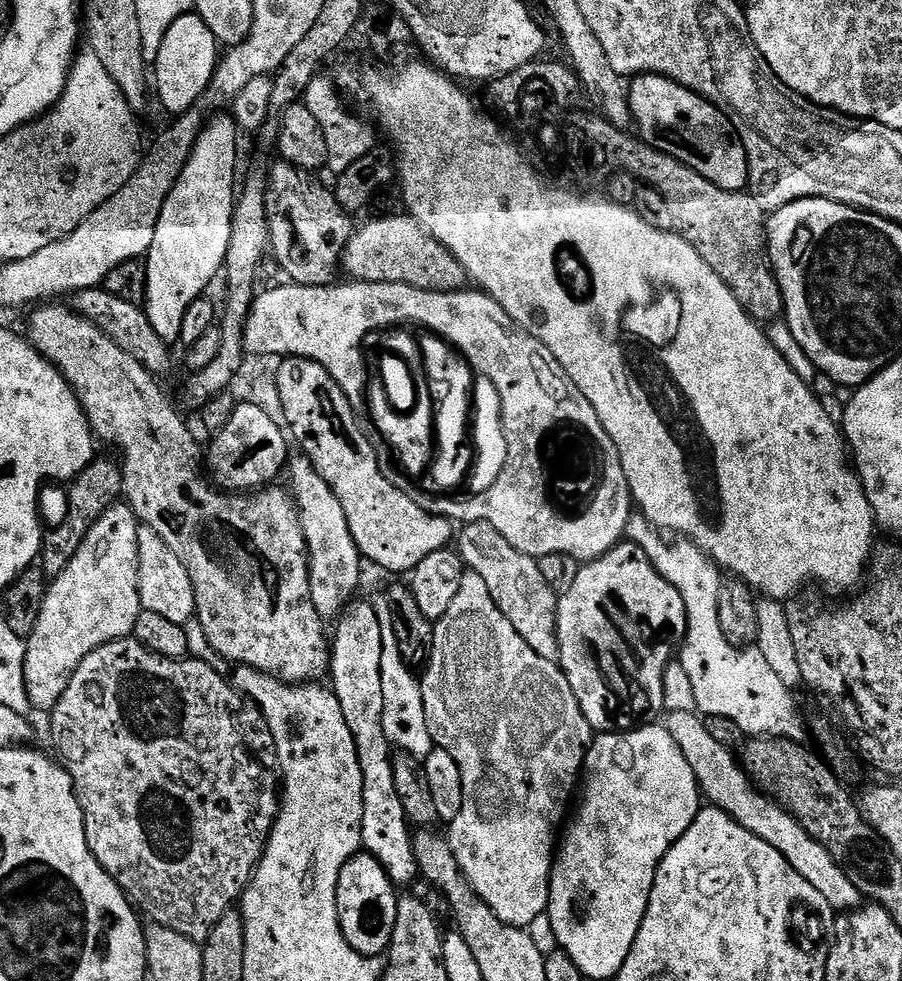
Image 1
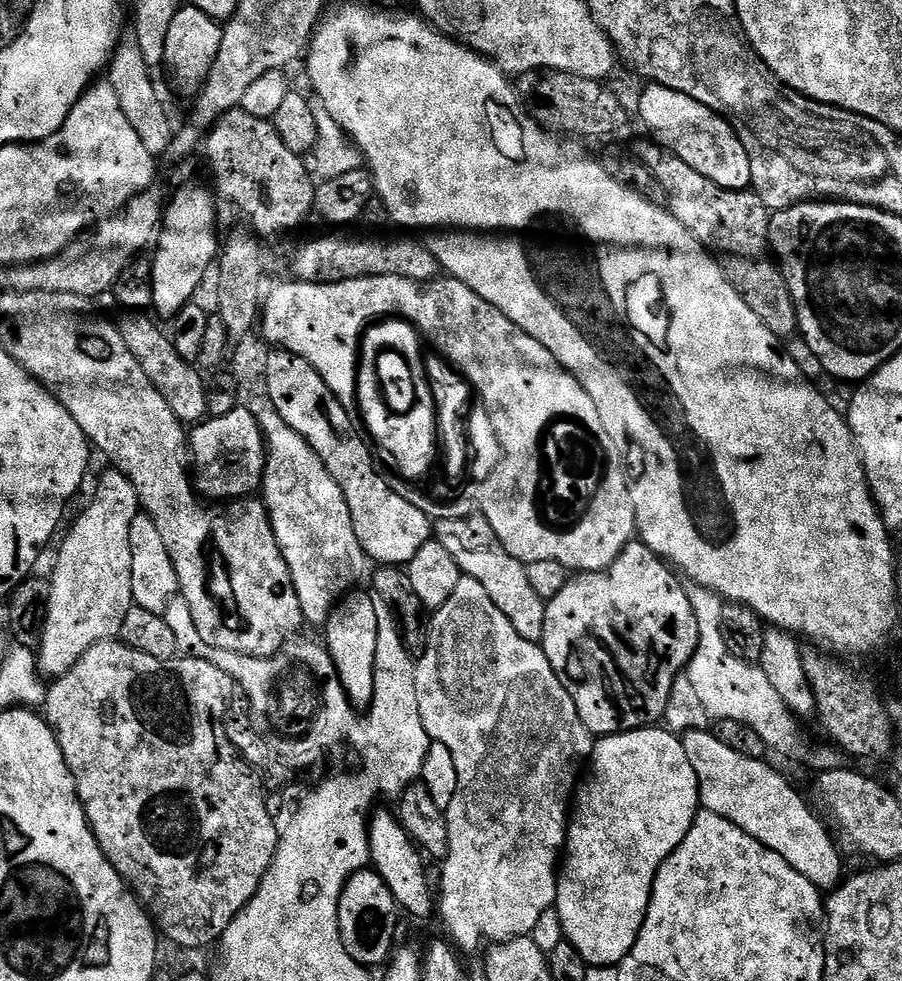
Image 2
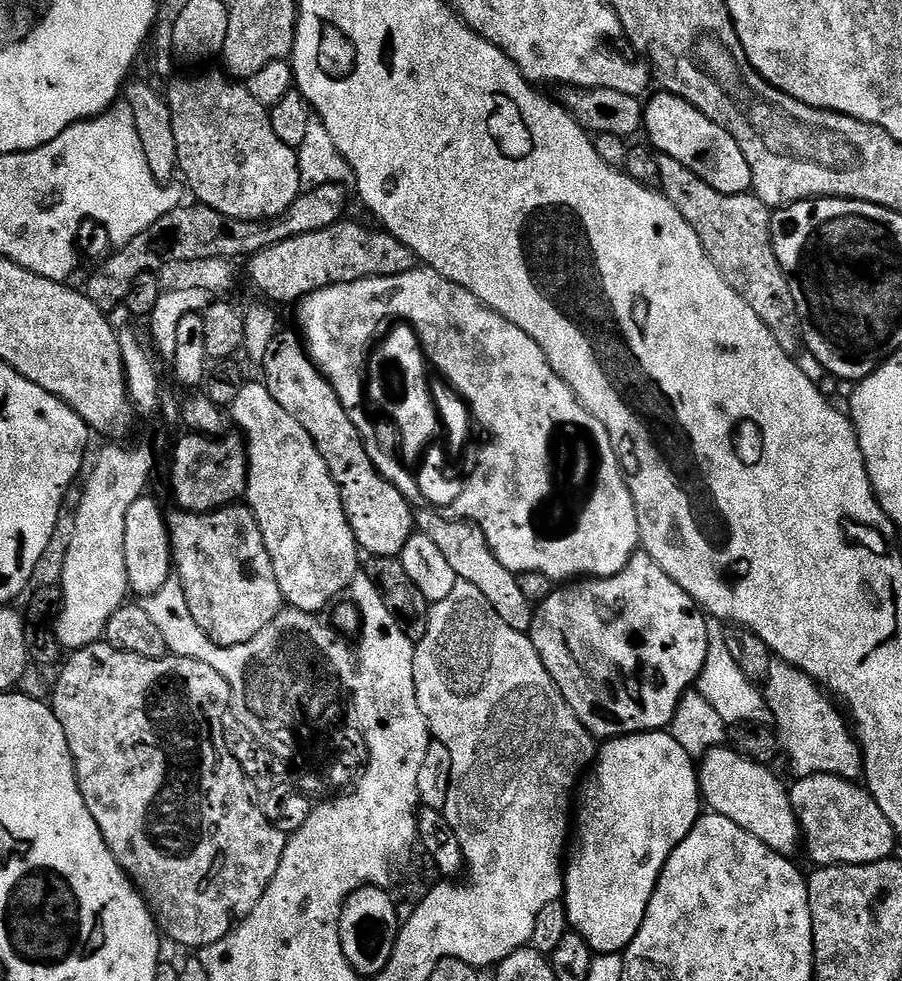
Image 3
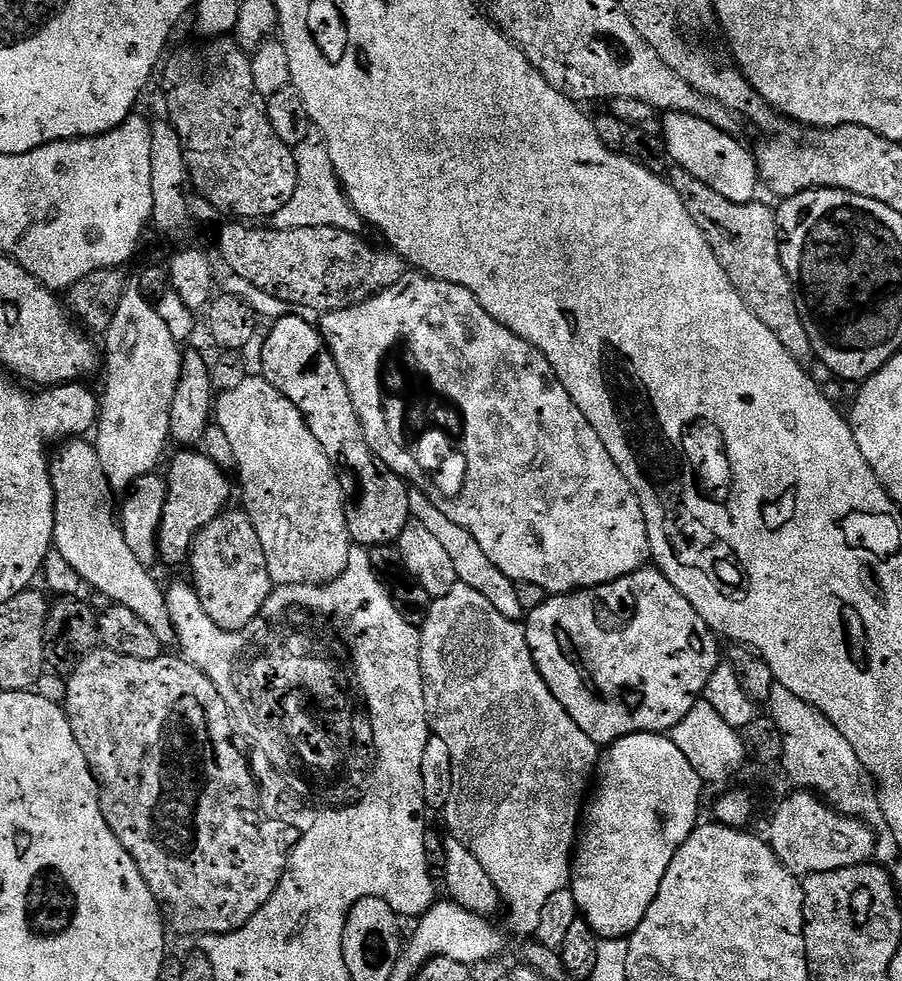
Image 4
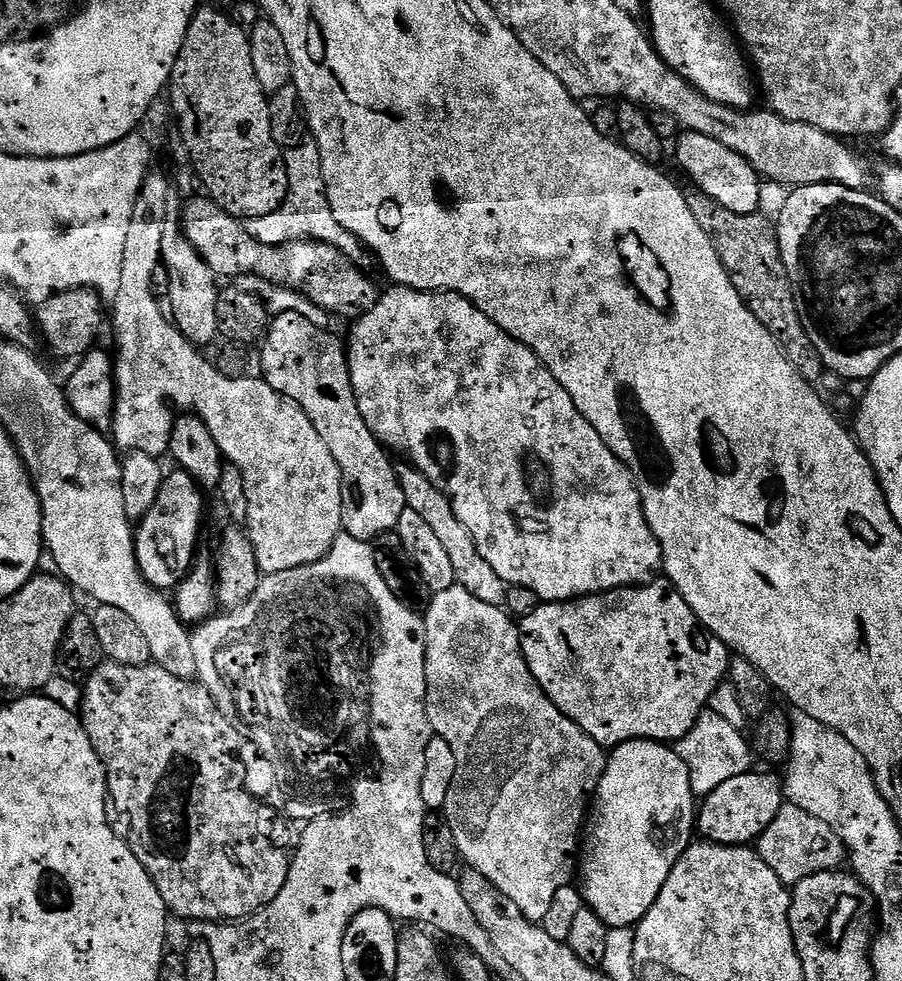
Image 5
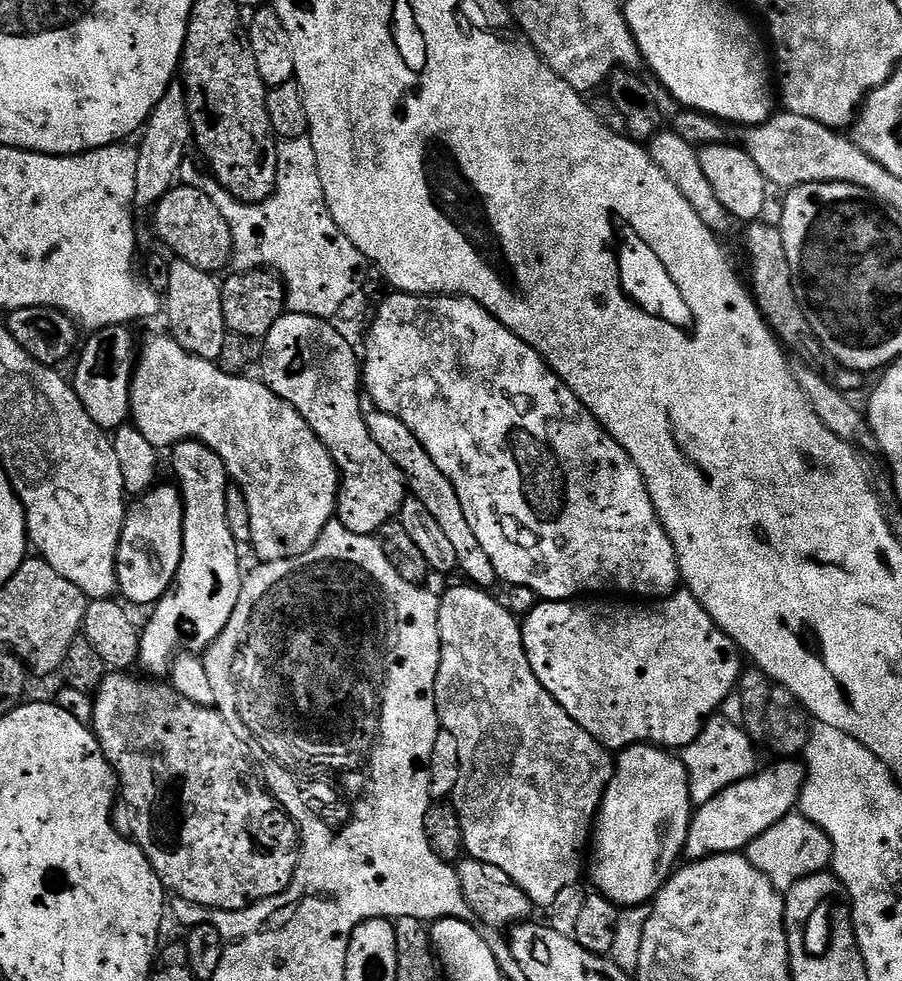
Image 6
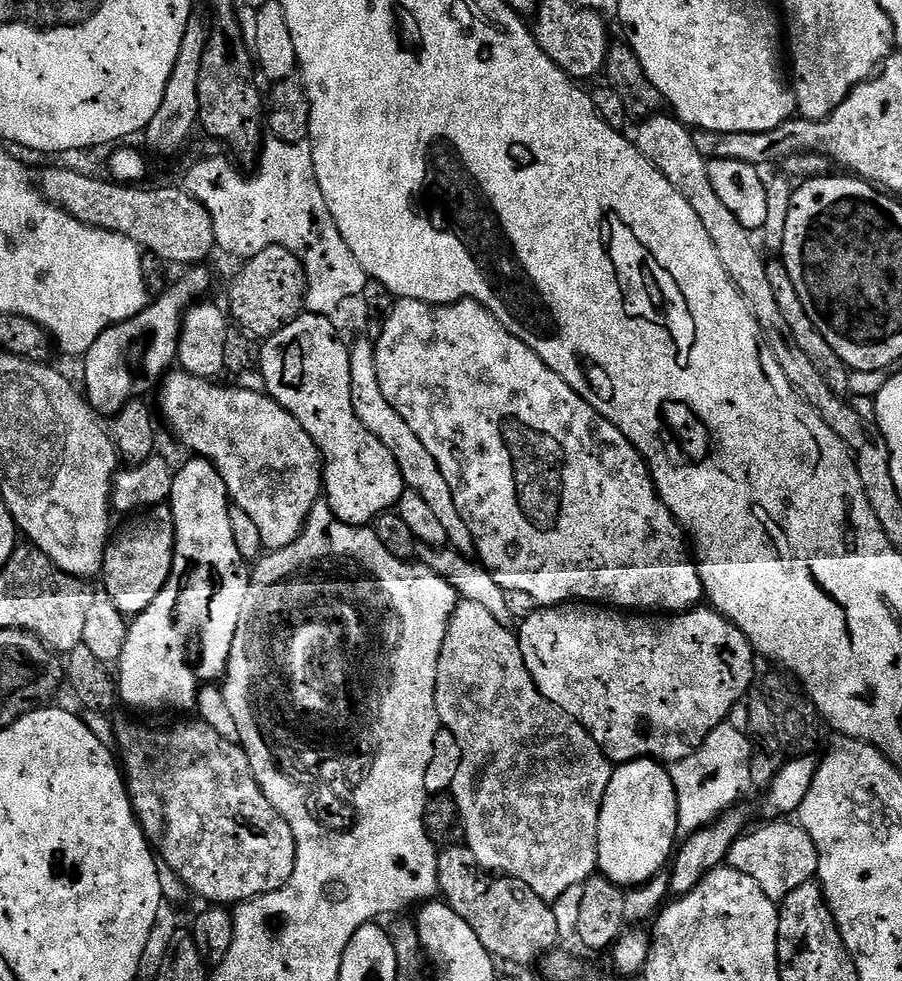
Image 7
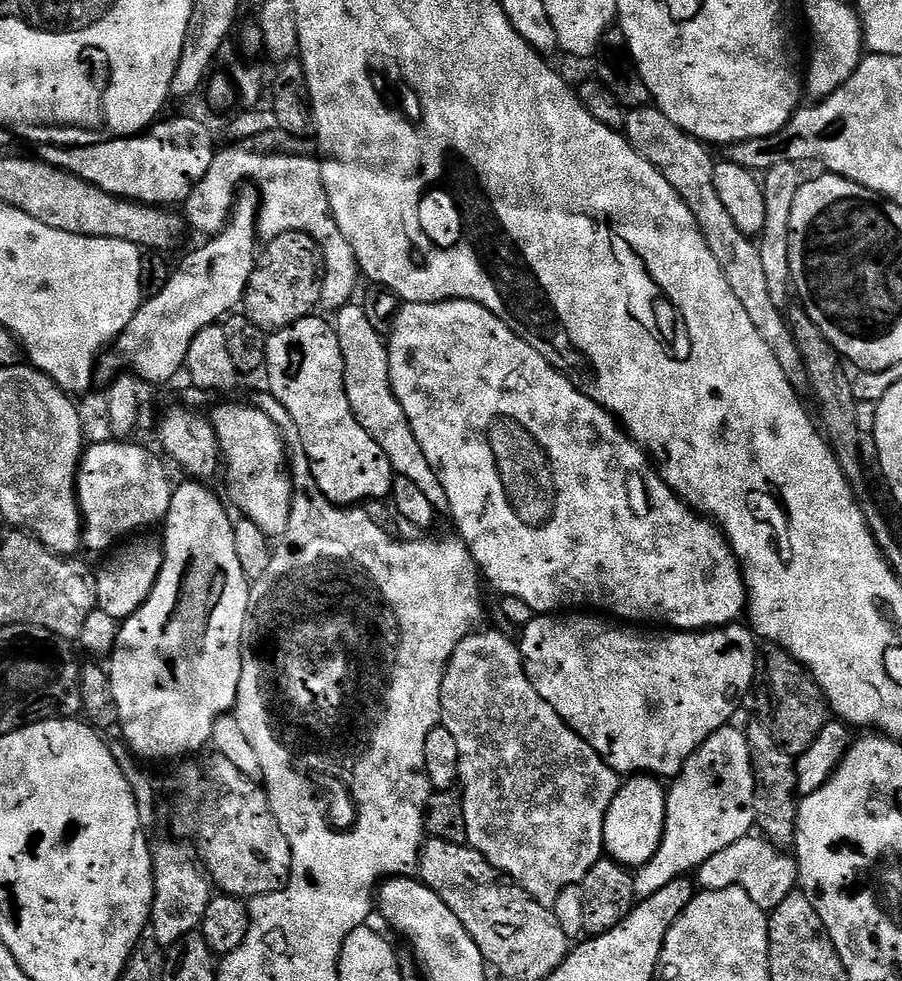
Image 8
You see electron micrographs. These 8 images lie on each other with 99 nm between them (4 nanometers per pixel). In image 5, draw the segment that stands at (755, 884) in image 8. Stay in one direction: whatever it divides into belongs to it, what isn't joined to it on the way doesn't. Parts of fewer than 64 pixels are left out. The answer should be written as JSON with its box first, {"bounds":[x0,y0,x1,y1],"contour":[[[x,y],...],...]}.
{"bounds":[758,803,846,886],"contour":[[[785,803],[778,810],[777,816],[767,826],[758,839],[760,857],[778,874],[783,884],[794,886],[802,882],[802,878],[810,878],[819,872],[831,872],[845,863],[846,849],[842,838],[822,818],[814,818],[814,814],[806,814],[798,806]]]}

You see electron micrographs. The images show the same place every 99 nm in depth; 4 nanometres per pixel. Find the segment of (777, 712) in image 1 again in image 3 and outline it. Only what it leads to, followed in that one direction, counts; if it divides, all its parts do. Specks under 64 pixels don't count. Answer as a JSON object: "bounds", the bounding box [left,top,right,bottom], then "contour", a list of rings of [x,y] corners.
{"bounds":[698,618,769,725],"contour":[[[712,618],[708,620],[708,653],[706,662],[700,671],[698,691],[708,704],[711,711],[717,712],[722,717],[725,725],[754,724],[769,719],[768,701],[765,693],[757,685],[738,670],[738,664],[726,646],[727,631],[721,621]]]}

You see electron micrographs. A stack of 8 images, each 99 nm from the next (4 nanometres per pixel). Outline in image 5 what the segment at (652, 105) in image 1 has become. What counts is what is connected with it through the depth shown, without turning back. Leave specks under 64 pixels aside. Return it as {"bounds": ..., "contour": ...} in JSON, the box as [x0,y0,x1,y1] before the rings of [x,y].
{"bounds":[674,132,762,215],"contour":[[[684,132],[675,141],[674,147],[676,160],[685,174],[693,180],[691,183],[714,202],[738,215],[750,215],[761,207],[759,204],[762,177],[742,154],[734,154],[734,150],[722,146],[722,142],[714,142],[714,138],[706,138],[706,134],[693,132]]]}

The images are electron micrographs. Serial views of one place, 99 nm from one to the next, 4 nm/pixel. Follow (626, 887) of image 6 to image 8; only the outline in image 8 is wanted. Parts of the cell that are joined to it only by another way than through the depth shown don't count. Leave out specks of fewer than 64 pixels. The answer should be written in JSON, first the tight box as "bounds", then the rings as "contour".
{"bounds":[604,774,668,870],"contour":[[[636,774],[621,783],[604,823],[604,850],[611,859],[629,870],[641,868],[658,850],[664,837],[664,819],[668,809],[666,788],[657,777]]]}

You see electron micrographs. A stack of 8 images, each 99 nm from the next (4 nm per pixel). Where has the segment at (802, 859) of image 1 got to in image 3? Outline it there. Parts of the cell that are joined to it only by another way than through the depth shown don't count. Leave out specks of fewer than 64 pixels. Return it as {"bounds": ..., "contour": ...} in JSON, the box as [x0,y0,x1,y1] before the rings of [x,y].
{"bounds":[698,746,802,854],"contour":[[[731,746],[711,748],[698,764],[700,794],[711,811],[730,818],[730,822],[738,822],[742,830],[766,842],[770,850],[792,854],[802,840],[800,824],[792,809],[789,789],[786,784],[784,788],[783,782],[772,771],[767,764],[747,760]]]}

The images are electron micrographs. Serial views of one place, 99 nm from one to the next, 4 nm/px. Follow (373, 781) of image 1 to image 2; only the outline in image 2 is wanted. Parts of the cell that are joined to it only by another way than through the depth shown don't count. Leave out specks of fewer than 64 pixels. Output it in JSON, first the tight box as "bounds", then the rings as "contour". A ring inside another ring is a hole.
{"bounds":[324,588,436,920],"contour":[[[356,588],[345,593],[333,607],[324,627],[325,647],[338,670],[339,680],[351,705],[358,710],[371,707],[374,696],[374,660],[377,657],[377,601],[369,591]],[[378,810],[371,813],[368,823],[368,852],[369,863],[394,894],[396,905],[412,916],[426,920],[436,912],[436,900],[427,889],[423,855],[412,842],[411,836],[401,826],[399,817],[392,811]]]}

